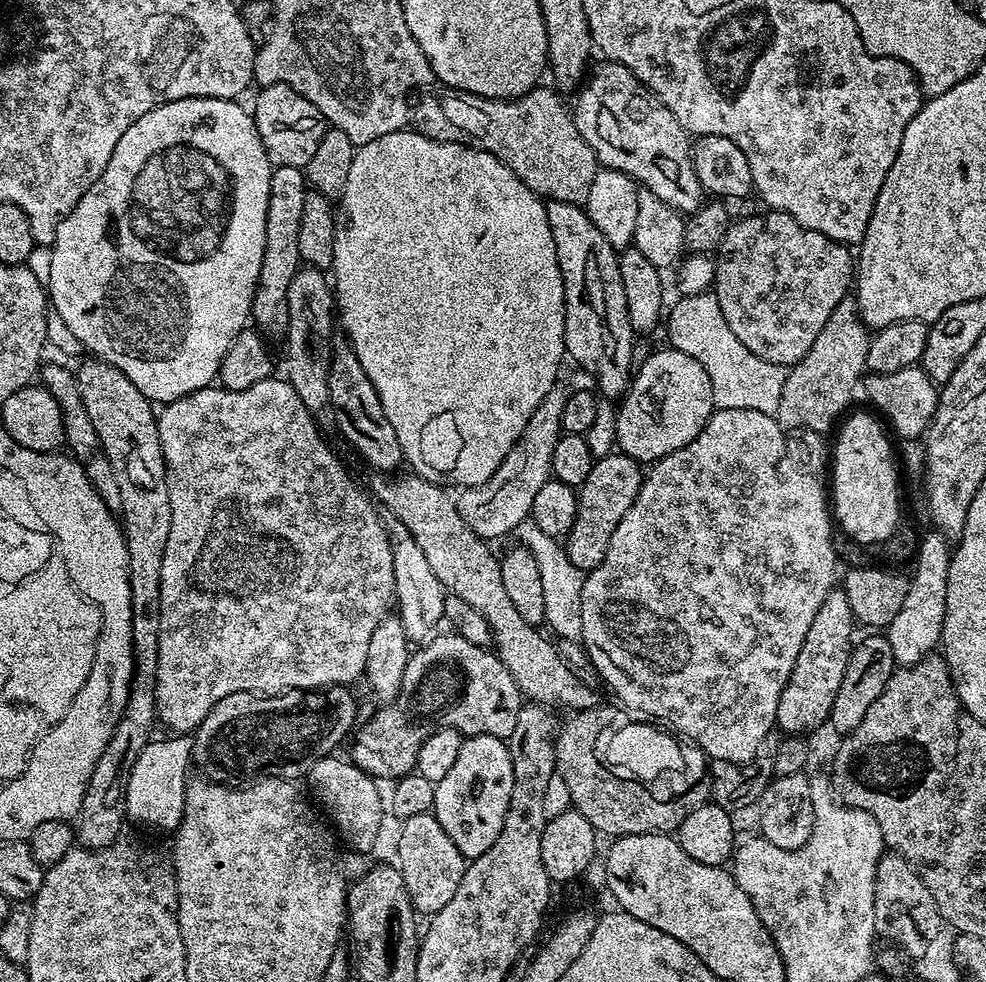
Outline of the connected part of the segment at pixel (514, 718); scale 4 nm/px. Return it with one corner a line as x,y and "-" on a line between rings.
436,634
409,655
399,694
389,708
379,707
365,724
363,721
355,733
356,741
355,736
351,741
351,762
377,781
392,782
413,771
422,742
438,730
453,728
465,738
506,738
518,722
522,697
495,651
466,642
461,636
447,635

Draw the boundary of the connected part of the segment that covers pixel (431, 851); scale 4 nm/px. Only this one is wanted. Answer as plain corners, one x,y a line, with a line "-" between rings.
432,812
414,814
399,825
400,837
396,840
395,867
402,874
402,882
408,891
412,907
420,914
431,914
442,910
458,890
462,874
466,867
466,857
460,853
458,846
450,842
450,834
442,830
438,818

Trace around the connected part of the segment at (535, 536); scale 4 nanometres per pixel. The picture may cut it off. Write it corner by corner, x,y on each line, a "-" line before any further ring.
525,522
518,529
519,543
528,548
538,558
542,570
542,590
546,590
546,624
552,627
564,642
576,642
582,634
582,586
585,569
570,562
565,545
555,536
542,534
538,526

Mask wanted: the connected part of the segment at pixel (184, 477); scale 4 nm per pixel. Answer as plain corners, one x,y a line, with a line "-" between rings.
269,378
262,382
254,382
254,386
250,386
247,390
226,390
219,386
209,386
163,405
158,412
156,425
162,442
162,454
166,462
166,478
170,490
170,539
166,542
166,554
162,557
162,626
158,634
158,678
155,686
156,715
159,723
164,723
169,728
167,731
172,734
195,733
197,726
203,722
206,714
210,714
212,707
218,702
222,702
222,698
226,698
230,694
254,692
265,696
276,696
280,692
293,690
319,690
321,688
355,685
355,680
364,676
366,654
370,651
370,638
373,637
374,630
378,630
378,622
382,622
385,616
389,615
394,604
394,555
391,554
391,544
387,538
387,531
384,529
381,513
376,513
377,505
369,499
366,492
366,497
364,497
363,490
352,481
347,470
340,465
339,458
328,449
329,441
324,433
317,428
314,417
303,405
302,399
295,393
294,387
288,384
284,378
276,379

